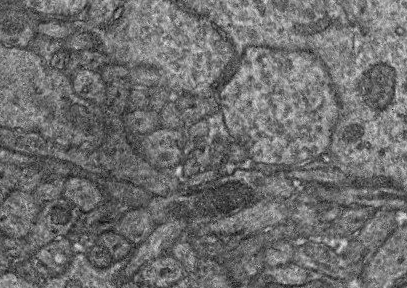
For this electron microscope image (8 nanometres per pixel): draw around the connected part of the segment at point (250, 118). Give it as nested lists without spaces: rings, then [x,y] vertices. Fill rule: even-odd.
[[[248,46],[242,55],[232,78],[219,90],[217,100],[223,112],[224,121],[234,142],[240,144],[248,155],[248,165],[294,165],[297,163],[324,158],[331,144],[331,136],[339,117],[339,102],[331,77],[322,61],[313,53],[303,50],[280,50],[265,46]]]

